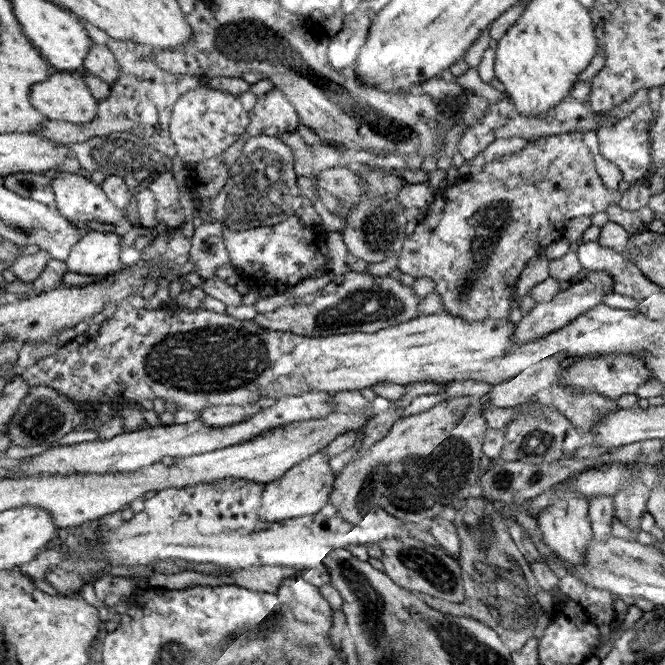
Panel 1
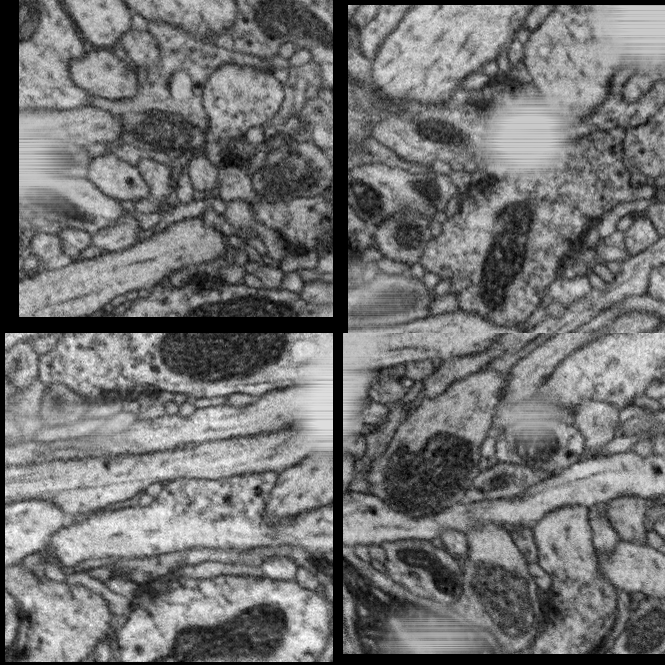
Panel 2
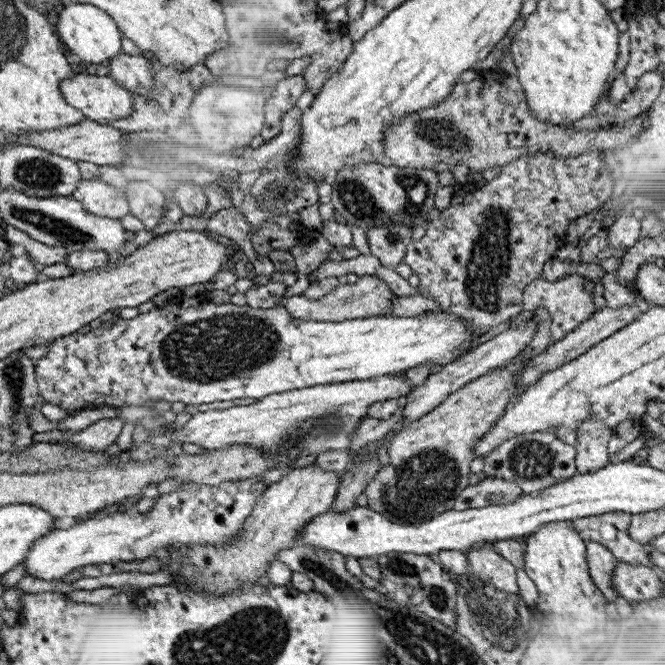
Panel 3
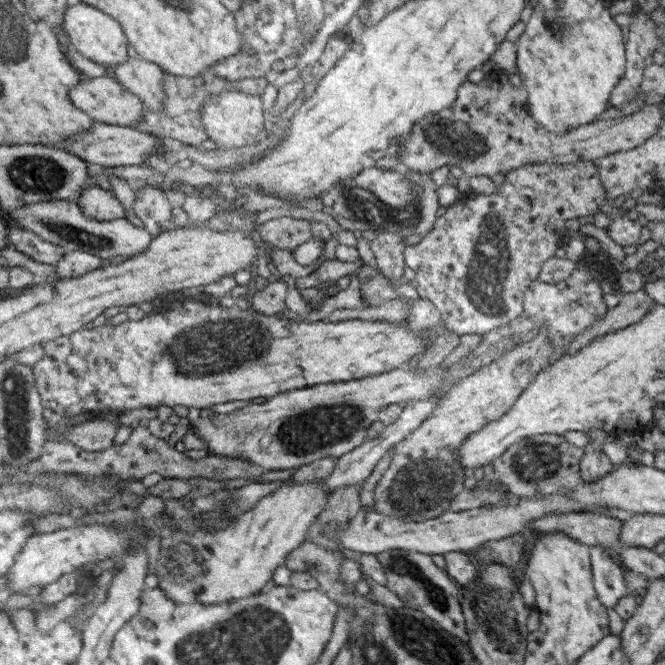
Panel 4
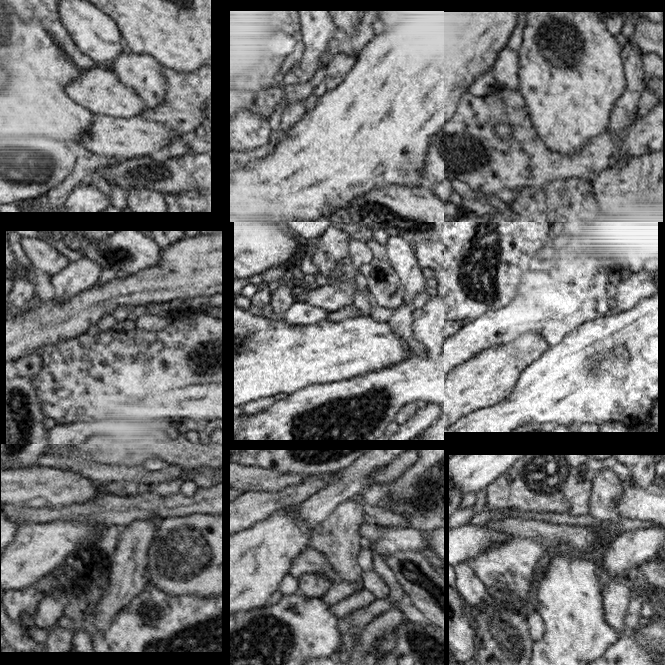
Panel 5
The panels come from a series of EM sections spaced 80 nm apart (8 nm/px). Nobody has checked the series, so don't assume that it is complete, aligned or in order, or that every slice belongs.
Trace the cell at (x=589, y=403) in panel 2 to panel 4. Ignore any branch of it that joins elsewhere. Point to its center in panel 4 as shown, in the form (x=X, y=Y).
(x=594, y=465)

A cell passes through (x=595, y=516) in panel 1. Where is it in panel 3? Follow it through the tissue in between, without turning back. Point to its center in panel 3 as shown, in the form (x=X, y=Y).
(x=600, y=563)

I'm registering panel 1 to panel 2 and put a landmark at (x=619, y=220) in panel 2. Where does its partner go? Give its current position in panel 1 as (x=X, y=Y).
(x=592, y=226)

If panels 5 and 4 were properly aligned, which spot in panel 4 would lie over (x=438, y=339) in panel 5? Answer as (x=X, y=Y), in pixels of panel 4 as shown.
(x=426, y=343)

